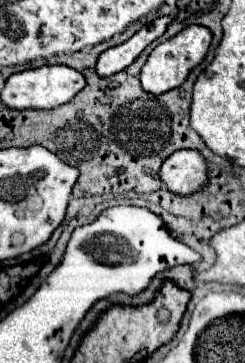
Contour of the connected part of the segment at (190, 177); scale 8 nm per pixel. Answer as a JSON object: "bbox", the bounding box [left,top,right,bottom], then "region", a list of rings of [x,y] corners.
{"bbox":[160,149,208,197],"region":[[[180,149],[162,163],[160,179],[172,193],[188,197],[208,185],[208,165],[200,151]]]}

